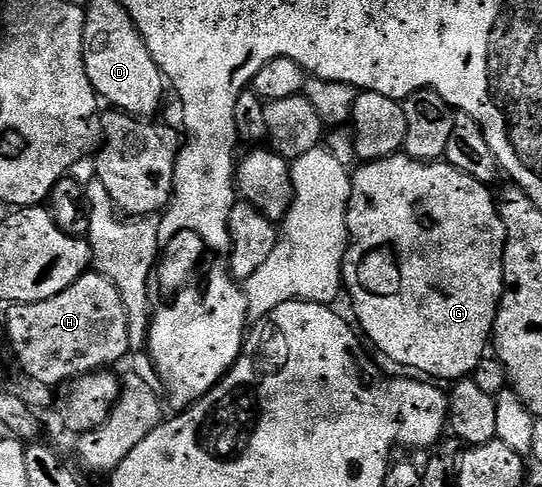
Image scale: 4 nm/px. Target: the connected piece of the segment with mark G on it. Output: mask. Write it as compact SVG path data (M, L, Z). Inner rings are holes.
M366 90L359 92L350 127L355 156L374 161L363 169L353 170L350 205L346 208L348 244L342 279L358 316L357 328L364 337L366 332L365 340L370 340L388 360L403 365L406 368L403 370L439 382L457 383L469 378L478 360L488 353L498 305L506 287L502 266L506 228L498 214L499 202L495 194L494 197L490 194L491 186L472 179L472 175L464 175L464 171L447 165L445 160L415 161L405 155L388 157L403 148L407 135L402 106L391 97Z

